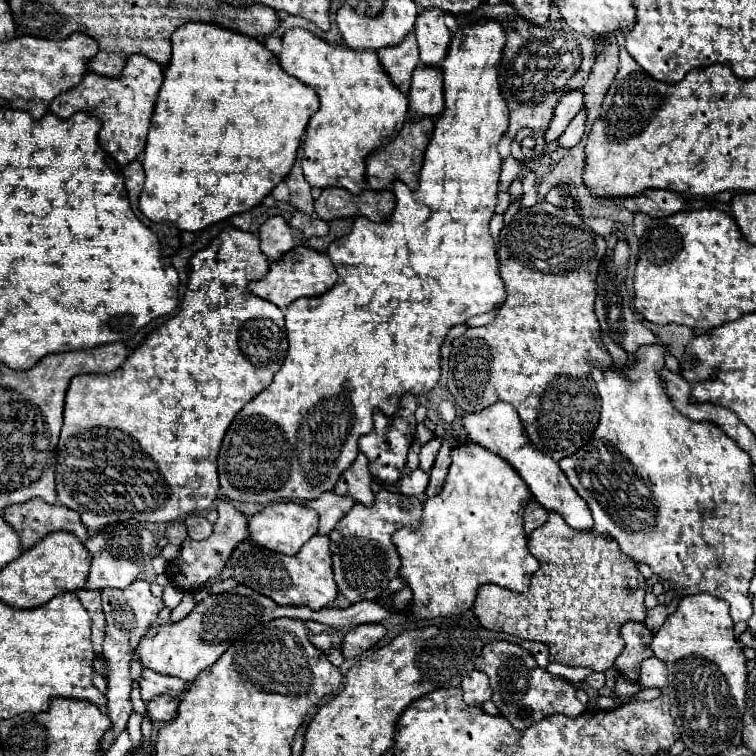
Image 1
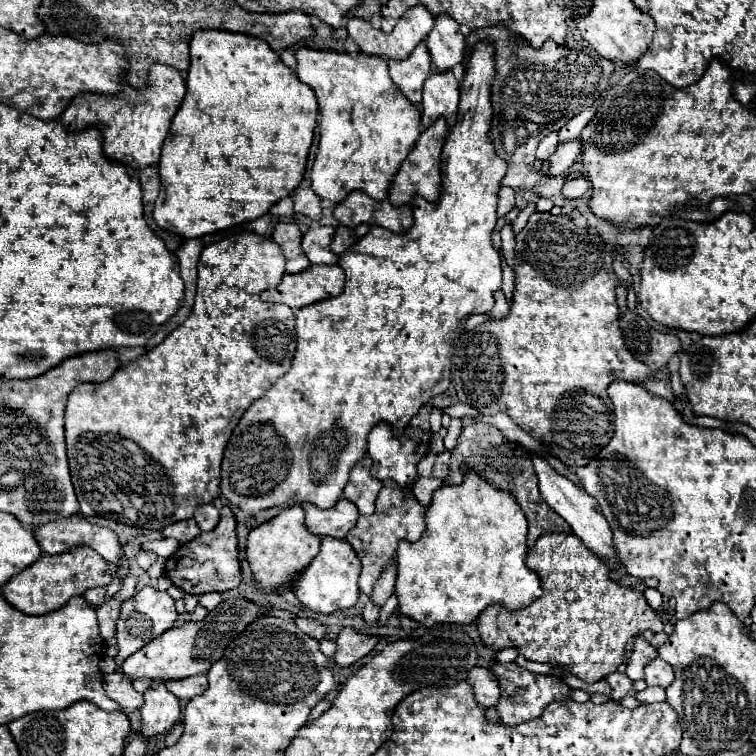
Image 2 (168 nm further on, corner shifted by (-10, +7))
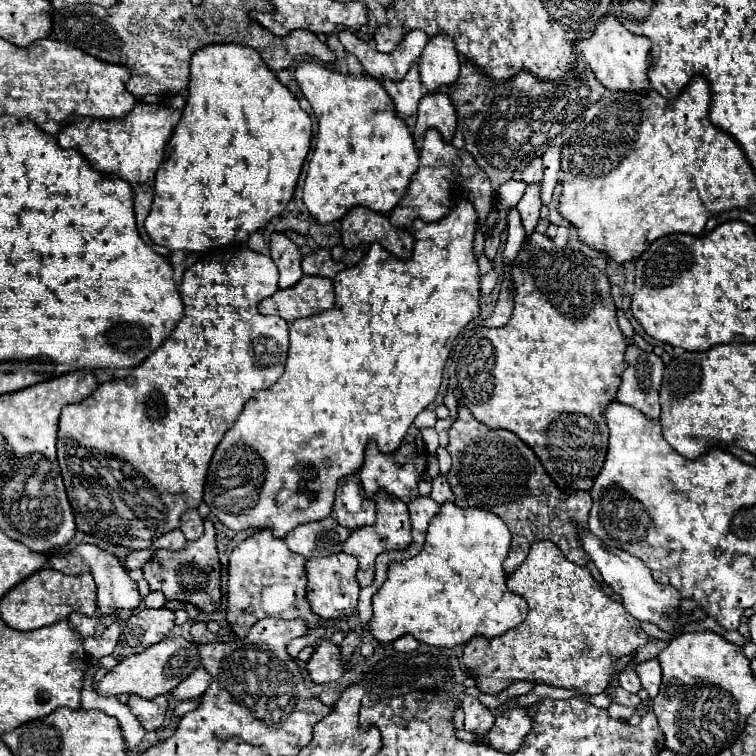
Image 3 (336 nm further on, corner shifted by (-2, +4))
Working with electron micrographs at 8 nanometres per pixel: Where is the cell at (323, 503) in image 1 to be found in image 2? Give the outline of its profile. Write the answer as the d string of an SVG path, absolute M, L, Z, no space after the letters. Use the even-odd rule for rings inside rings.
M340 499L332 509L318 509L310 503L302 505L306 511L306 527L318 537L344 539L346 533L356 525L358 509L348 499Z

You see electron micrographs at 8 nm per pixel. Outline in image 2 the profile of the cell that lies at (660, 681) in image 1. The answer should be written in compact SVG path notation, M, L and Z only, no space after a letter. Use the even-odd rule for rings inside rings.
M656 657L648 667L646 667L646 683L648 685L658 685L658 687L668 687L674 681L674 669L660 657Z

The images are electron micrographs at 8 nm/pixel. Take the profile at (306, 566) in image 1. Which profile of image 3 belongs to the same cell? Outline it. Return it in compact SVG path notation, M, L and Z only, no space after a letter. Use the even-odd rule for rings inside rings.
M344 552L326 556L326 558L310 558L306 562L308 574L308 602L316 616L320 618L344 618L356 610L360 586L356 582L356 558Z

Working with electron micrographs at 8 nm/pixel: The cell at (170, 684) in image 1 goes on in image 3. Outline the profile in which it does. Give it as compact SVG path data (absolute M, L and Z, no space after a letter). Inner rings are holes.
M198 668L196 672L192 672L192 676L188 676L172 690L172 696L176 700L196 700L206 692L210 682L212 682L212 676L208 676L204 668Z

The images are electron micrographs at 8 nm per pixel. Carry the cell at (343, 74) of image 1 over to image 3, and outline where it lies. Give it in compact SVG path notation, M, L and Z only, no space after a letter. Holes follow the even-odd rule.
M302 60L296 66L296 82L318 118L316 148L308 164L308 178L304 182L302 196L308 212L320 224L340 220L352 206L366 206L374 212L390 212L398 204L404 188L410 182L410 176L418 168L418 152L408 126L396 114L394 100L388 96L382 82L368 74L352 76L334 72L318 62L308 60Z

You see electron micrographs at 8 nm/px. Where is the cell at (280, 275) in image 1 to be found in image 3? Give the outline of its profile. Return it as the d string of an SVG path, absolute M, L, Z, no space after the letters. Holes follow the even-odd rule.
M302 276L296 286L278 290L258 304L260 314L278 314L292 322L334 306L334 284L330 278Z

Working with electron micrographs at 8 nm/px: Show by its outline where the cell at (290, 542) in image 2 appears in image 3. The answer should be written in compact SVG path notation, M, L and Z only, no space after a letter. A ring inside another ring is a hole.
M270 528L256 530L232 550L228 568L228 622L232 624L232 630L238 634L238 638L244 638L252 624L268 616L282 620L304 618L312 630L288 644L288 654L296 658L304 646L314 646L326 634L326 630L316 626L320 618L312 614L310 604L306 602L304 562L306 558L290 552L284 538L276 538Z

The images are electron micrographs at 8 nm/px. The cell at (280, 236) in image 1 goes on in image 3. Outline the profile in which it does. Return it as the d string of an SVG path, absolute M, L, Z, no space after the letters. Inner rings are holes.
M274 232L270 236L270 258L280 270L280 288L290 288L304 276L300 268L300 248L286 234Z

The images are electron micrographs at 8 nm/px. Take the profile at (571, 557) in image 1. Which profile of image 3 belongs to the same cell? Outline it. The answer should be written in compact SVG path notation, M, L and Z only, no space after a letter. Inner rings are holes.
M548 540L532 544L528 558L508 576L506 584L526 598L528 616L502 636L474 636L466 642L464 662L478 678L482 692L496 694L512 680L536 680L582 694L600 694L610 686L616 660L650 640L640 622L600 590L586 566L566 560Z

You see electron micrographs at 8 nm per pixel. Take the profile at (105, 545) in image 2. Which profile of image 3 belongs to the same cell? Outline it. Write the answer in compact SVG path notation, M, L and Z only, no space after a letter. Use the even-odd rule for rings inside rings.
M76 544L70 550L54 550L52 554L48 554L48 566L54 570L60 570L64 574L82 574L82 572L90 572L94 576L94 582L98 586L98 598L102 600L100 612L104 616L108 614L116 614L118 610L134 610L140 606L140 594L138 594L138 586L136 582L128 576L128 572L124 570L122 562L110 552L104 550L96 544Z

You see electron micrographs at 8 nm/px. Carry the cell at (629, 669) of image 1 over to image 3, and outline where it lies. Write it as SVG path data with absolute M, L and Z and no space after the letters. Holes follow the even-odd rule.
M630 662L620 674L618 674L618 684L628 690L628 692L640 692L642 684L640 684L640 676L636 672L636 664Z

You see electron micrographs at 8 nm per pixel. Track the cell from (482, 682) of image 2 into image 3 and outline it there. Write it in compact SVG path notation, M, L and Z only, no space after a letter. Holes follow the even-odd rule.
M464 696L462 698L462 710L464 710L464 728L472 730L476 734L486 734L488 728L492 726L494 714L474 696Z

